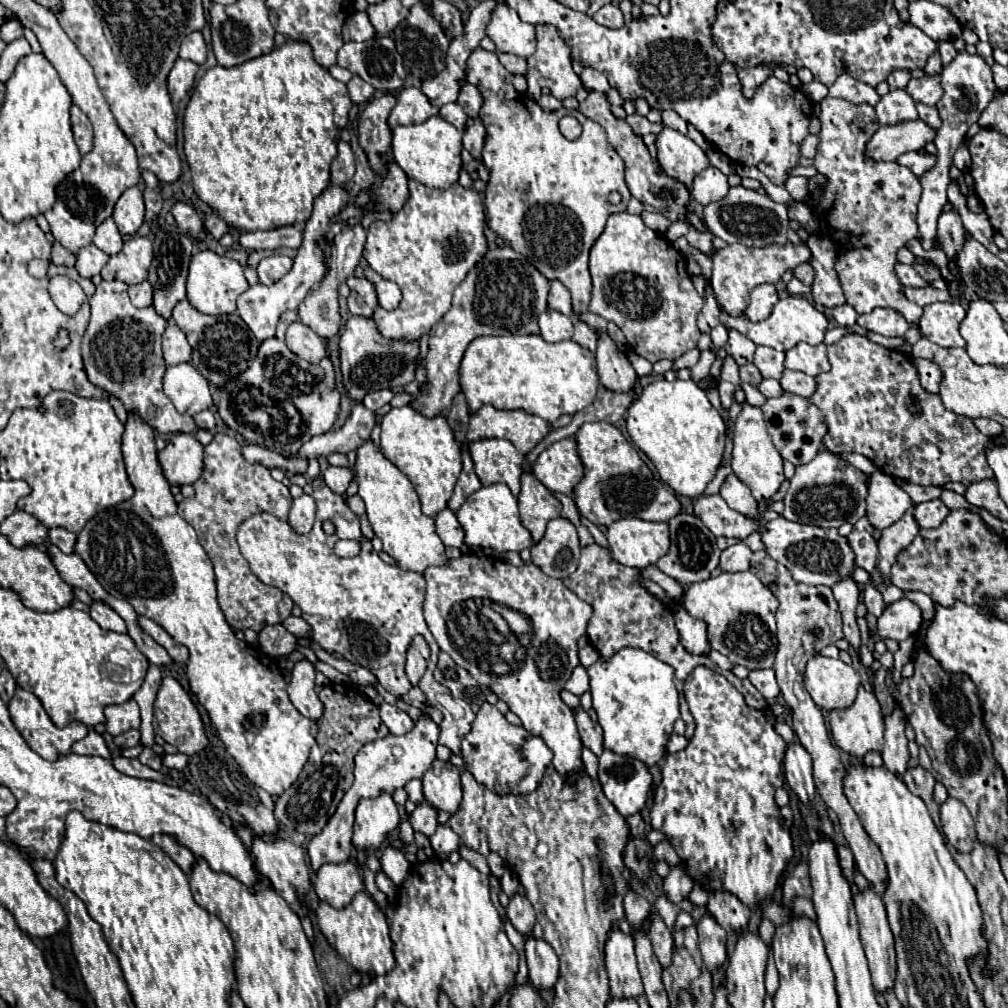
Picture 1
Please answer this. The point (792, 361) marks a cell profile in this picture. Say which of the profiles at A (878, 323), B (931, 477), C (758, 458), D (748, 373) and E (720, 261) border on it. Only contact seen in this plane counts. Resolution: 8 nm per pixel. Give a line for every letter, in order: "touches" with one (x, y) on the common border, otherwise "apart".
A: apart
B: touches (829, 363)
C: apart
D: apart
E: apart

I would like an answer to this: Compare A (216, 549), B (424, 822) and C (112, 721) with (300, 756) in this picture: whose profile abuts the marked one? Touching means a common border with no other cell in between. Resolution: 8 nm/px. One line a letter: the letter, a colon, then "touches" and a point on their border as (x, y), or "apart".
A: touches (211, 563)
B: apart
C: apart

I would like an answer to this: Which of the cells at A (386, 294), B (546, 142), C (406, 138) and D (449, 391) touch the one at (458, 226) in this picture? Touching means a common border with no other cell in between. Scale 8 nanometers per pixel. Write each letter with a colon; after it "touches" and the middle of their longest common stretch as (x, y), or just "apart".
A: touches (392, 280)
B: touches (484, 209)
C: touches (432, 187)
D: touches (453, 292)

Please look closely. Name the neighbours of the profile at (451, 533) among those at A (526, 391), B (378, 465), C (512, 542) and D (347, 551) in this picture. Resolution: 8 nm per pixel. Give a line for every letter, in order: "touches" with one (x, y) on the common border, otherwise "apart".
A: apart
B: touches (437, 533)
C: touches (461, 527)
D: apart

